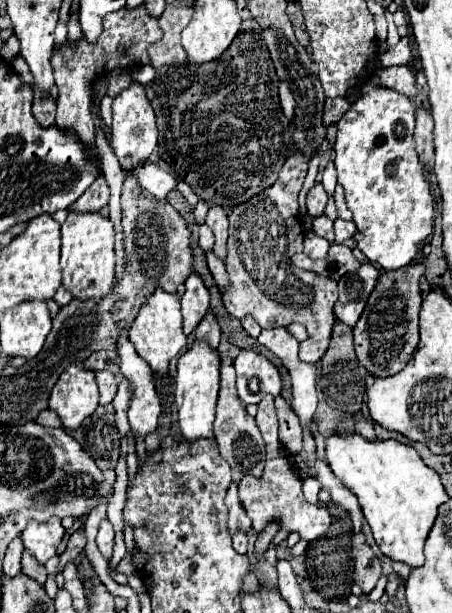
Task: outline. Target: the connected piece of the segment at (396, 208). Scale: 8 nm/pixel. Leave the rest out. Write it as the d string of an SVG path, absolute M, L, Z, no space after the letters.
M367 83L361 99L351 105L337 127L335 167L361 235L357 247L371 263L379 263L387 271L409 265L421 243L433 233L435 217L435 201L413 141L413 101L397 91Z

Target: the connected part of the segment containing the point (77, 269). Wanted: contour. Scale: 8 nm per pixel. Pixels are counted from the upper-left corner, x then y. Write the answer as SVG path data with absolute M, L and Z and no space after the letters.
M69 211L67 221L61 225L61 269L63 269L63 285L75 299L101 299L113 289L115 279L115 227L109 217L101 213L75 213Z

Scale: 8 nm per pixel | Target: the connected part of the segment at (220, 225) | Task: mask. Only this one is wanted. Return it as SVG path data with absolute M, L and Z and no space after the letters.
M211 205L205 223L211 227L211 231L213 231L213 235L215 235L213 253L215 253L219 259L225 261L225 257L227 257L227 247L225 247L225 243L227 243L227 229L229 229L229 221L227 221L225 211L223 211L221 207L217 207L217 205L215 205L215 207Z

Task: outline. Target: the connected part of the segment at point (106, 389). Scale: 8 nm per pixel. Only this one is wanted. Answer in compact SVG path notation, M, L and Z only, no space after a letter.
M97 371L95 373L97 377L97 385L99 385L99 391L101 391L101 405L109 405L113 401L113 397L117 395L117 377L109 371Z

